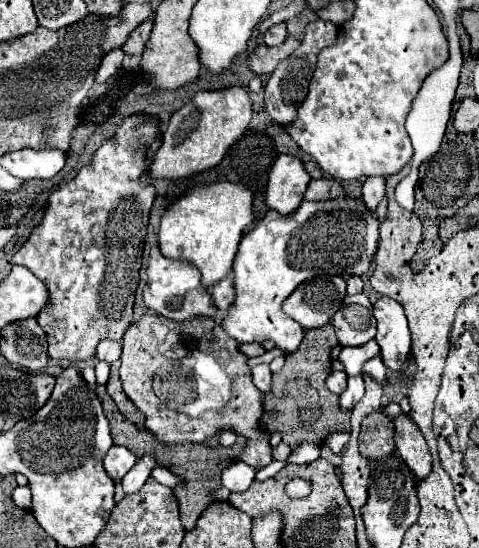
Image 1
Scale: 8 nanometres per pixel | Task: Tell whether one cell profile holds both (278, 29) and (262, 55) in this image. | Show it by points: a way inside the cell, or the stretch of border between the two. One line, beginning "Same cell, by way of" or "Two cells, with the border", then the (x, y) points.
Two cells, with the border (260, 42), (265, 43), (267, 46), (270, 47), (282, 46), (283, 42), (288, 38), (288, 35)

